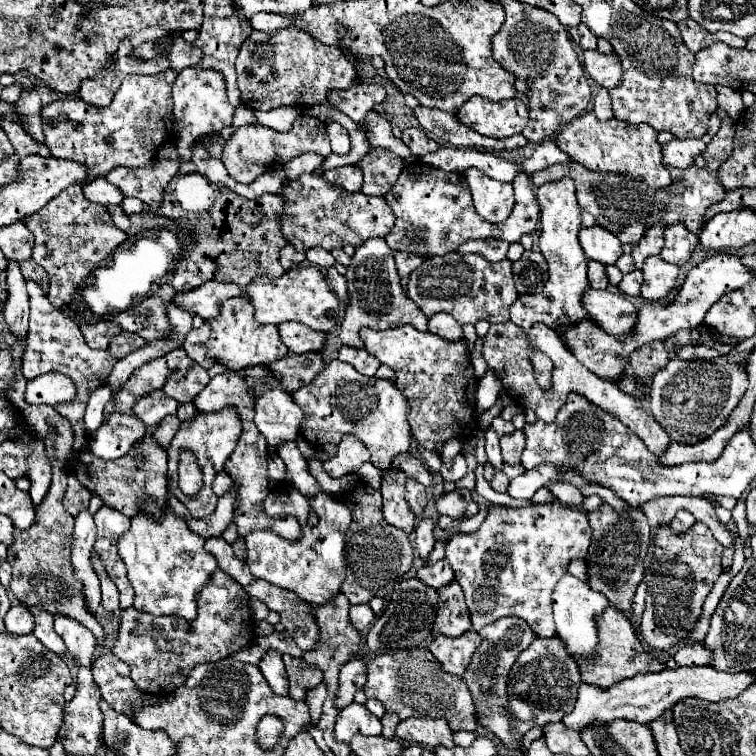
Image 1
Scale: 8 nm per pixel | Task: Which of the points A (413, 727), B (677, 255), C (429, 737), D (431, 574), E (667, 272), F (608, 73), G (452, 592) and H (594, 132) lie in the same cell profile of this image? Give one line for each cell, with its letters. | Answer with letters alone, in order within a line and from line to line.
A C
B
D
E
F
G
H

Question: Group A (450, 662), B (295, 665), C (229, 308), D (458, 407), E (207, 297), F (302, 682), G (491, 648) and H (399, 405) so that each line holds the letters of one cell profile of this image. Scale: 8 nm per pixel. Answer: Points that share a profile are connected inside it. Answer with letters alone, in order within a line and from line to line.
A
B F
C
D
E
G
H

